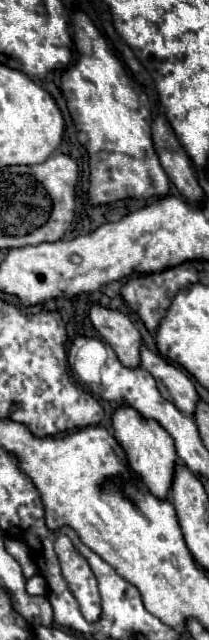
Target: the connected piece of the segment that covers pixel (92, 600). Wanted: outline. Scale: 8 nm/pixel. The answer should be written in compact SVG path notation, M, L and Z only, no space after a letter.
M58 536L54 549L60 558L62 574L68 582L68 588L78 600L84 618L88 622L96 622L100 618L100 596L98 596L96 576L92 574L86 560L76 552L76 548L67 536Z

